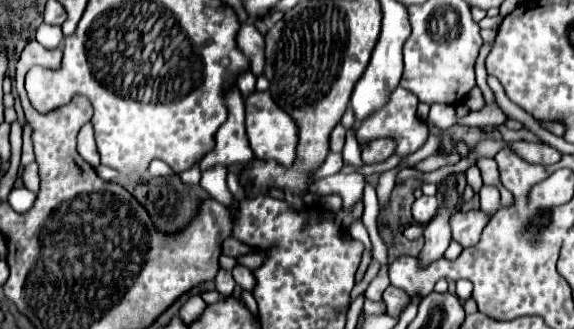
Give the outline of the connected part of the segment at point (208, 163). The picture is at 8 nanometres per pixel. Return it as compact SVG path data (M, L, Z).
M237 86L225 90L225 106L227 106L227 120L217 132L215 148L203 156L201 170L211 168L215 164L225 166L231 166L235 162L245 164L251 158L255 158L245 136L245 104Z

